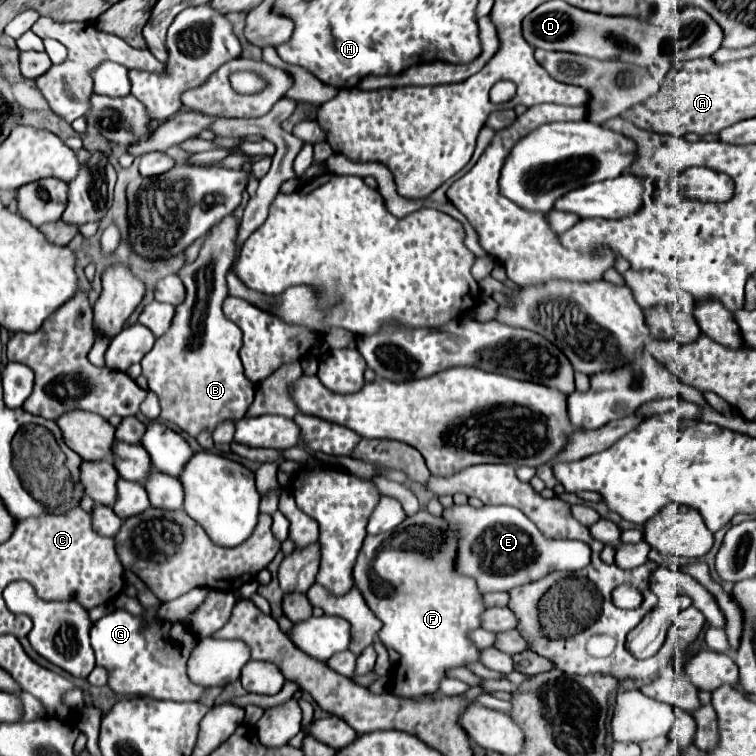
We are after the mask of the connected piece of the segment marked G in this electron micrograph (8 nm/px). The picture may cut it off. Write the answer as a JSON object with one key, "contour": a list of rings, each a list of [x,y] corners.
{"contour":[[[158,606],[146,608],[144,614],[134,616],[128,614],[126,610],[114,610],[112,614],[106,614],[98,622],[92,624],[90,630],[90,642],[96,652],[96,664],[108,670],[108,686],[116,694],[126,694],[126,696],[144,696],[144,698],[156,698],[156,700],[176,700],[176,702],[198,702],[206,688],[200,684],[194,684],[188,678],[188,658],[192,650],[198,646],[196,632],[184,624],[184,622],[172,622],[172,620],[162,620],[158,616]]]}

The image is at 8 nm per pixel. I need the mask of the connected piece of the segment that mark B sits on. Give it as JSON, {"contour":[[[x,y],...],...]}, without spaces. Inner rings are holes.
{"contour":[[[234,214],[210,228],[198,258],[178,272],[186,284],[186,300],[176,308],[170,330],[142,360],[148,390],[160,400],[160,420],[176,424],[194,438],[204,430],[214,432],[222,422],[242,420],[254,400],[254,384],[244,376],[238,358],[242,332],[222,314],[222,302],[228,296],[226,274],[236,258],[238,230],[240,220]]]}

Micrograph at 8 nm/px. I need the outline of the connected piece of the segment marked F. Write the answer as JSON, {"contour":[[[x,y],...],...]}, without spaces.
{"contour":[[[426,510],[420,512],[422,520],[406,518],[394,532],[366,536],[352,572],[354,582],[362,590],[362,596],[366,598],[370,610],[384,622],[384,628],[378,632],[380,640],[386,648],[394,648],[400,654],[400,662],[392,671],[392,692],[410,698],[438,692],[440,682],[446,678],[448,670],[462,668],[480,660],[480,650],[470,640],[470,632],[482,626],[482,614],[486,610],[476,580],[462,576],[456,570],[456,530],[444,516],[434,516]]]}

